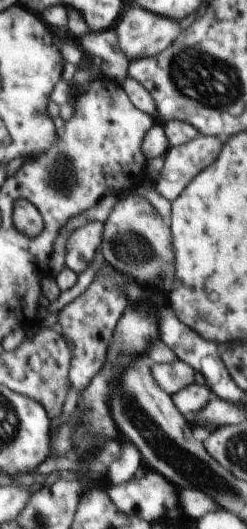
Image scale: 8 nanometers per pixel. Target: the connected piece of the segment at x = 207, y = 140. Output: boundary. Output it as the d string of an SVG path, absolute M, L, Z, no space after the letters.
M200 133L188 143L169 147L163 156L165 165L153 180L157 193L173 202L207 165L213 163L213 157L217 159L219 149L221 141L217 137Z

